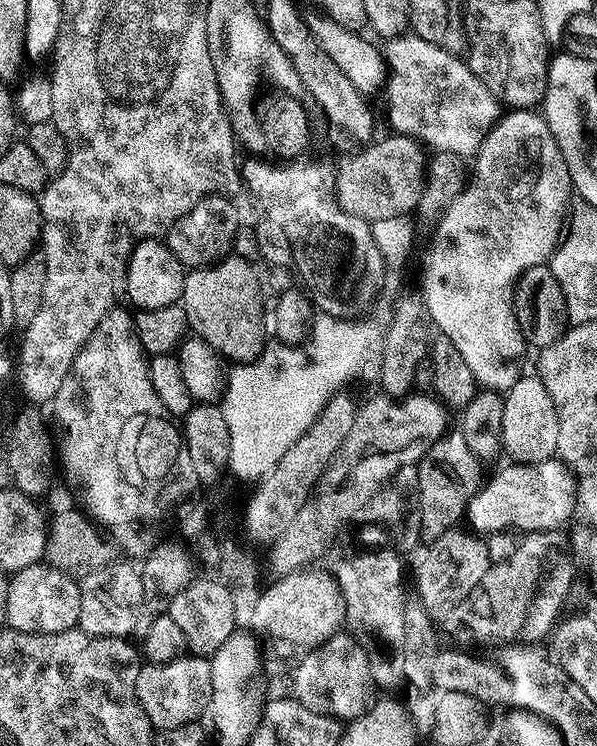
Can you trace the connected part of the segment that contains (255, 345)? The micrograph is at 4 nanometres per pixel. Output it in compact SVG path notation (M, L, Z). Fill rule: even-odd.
M235 254L208 265L207 268L193 268L185 275L182 303L186 310L189 329L200 336L221 357L228 362L247 362L255 359L265 347L266 313L260 301L261 281L256 281L256 272L249 261Z

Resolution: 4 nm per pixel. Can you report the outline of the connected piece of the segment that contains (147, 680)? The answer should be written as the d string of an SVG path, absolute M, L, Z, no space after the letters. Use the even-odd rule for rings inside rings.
M185 654L165 664L145 663L136 679L136 697L150 718L153 729L163 730L190 724L209 711L212 702L211 659Z

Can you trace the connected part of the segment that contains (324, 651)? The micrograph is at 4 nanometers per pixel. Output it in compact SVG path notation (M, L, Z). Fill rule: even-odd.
M341 630L322 646L310 650L295 661L291 695L306 710L326 714L341 722L351 722L368 711L373 703L374 685L370 674L368 651L355 636Z

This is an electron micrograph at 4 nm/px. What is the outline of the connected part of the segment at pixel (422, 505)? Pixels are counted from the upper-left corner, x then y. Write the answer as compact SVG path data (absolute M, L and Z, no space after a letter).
M458 430L445 431L438 442L434 442L434 446L430 446L430 450L426 450L426 454L420 459L418 465L418 486L416 493L419 495L418 507L420 509L420 540L431 542L442 538L442 534L449 530L455 529L456 519L463 517L468 509L468 503L472 497L480 491L482 487L482 476L480 480L480 468L482 461L474 454L474 450L470 450L470 446L466 446L466 438L462 438L462 434Z

